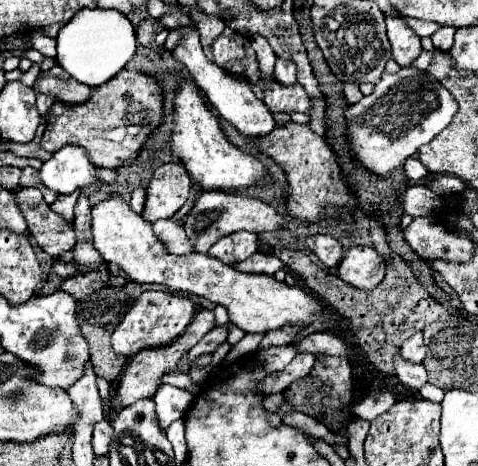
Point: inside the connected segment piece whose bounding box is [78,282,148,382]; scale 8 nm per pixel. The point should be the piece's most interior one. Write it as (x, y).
(98, 316)

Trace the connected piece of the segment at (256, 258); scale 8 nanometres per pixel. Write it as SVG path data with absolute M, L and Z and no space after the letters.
M256 252L248 260L236 264L236 268L240 272L248 272L248 274L268 274L268 276L274 276L278 270L284 268L284 264L276 256L272 256L272 254Z

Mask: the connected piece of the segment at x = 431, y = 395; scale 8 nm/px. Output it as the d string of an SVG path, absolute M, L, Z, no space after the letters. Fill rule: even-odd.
M426 384L422 390L420 390L420 396L426 398L426 400L432 400L432 402L442 402L444 398L444 390L438 388L438 386L432 386L432 384Z

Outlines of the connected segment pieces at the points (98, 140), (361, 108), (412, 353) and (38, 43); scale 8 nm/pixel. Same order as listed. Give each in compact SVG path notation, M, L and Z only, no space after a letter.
M122 70L108 84L94 88L92 98L86 104L68 106L56 102L48 118L42 148L48 152L58 152L66 144L82 146L88 150L92 164L98 168L118 170L122 166L132 166L148 136L162 124L162 110L164 96L156 78L136 70Z
M400 68L398 74L382 74L370 96L362 96L360 102L346 108L346 132L350 154L368 172L390 178L394 170L402 168L404 162L418 152L420 146L428 144L438 132L442 132L458 110L452 94L434 80L428 72L416 68Z
M416 332L412 334L404 346L400 348L400 358L404 358L406 362L424 362L426 358L426 346L424 346L424 338L422 338L422 332Z
M34 30L32 32L32 46L42 52L44 56L50 56L50 58L56 58L56 40L48 38L44 34L44 30Z

